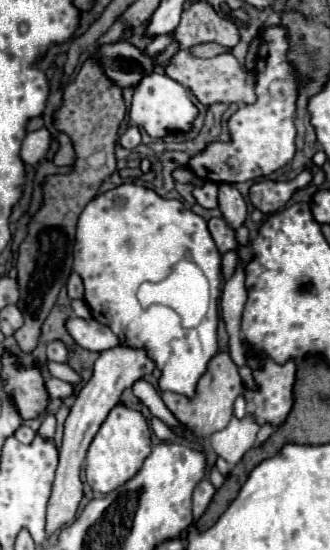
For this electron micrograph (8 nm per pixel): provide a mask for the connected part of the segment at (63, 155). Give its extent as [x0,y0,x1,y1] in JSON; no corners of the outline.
[53,134,75,166]

